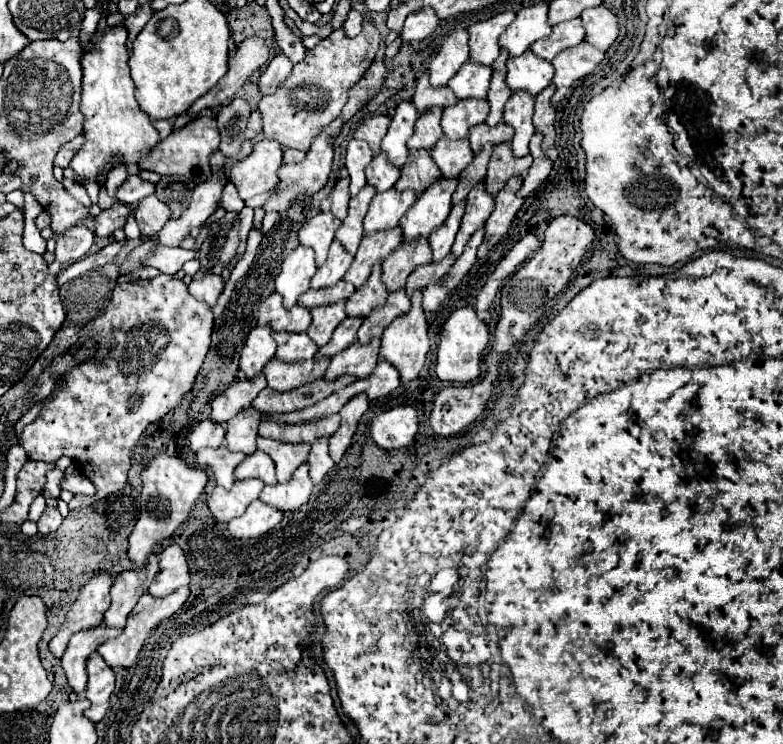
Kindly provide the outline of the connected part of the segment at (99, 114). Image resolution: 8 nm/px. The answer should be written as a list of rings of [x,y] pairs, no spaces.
[[[124,25],[110,27],[98,41],[94,35],[88,45],[82,47],[82,103],[84,111],[84,145],[72,157],[70,167],[80,175],[94,175],[112,155],[122,155],[126,165],[138,165],[144,151],[150,151],[160,139],[150,117],[140,109],[134,91],[136,85],[130,79],[128,69],[128,31]]]

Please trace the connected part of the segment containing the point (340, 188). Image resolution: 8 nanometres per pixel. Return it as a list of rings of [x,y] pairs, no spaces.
[[[340,177],[338,183],[334,185],[332,193],[330,193],[330,201],[332,201],[332,213],[338,219],[344,219],[348,213],[348,201],[350,201],[350,193],[348,193],[348,185],[350,185],[350,177]]]

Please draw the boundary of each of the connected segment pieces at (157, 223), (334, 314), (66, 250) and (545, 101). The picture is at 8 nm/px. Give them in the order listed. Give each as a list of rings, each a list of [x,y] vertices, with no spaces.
[[[156,195],[152,197],[146,197],[144,201],[138,203],[136,207],[136,221],[138,221],[138,227],[140,231],[146,235],[146,237],[152,237],[156,235],[164,223],[170,219],[170,209],[158,201]]]
[[[338,301],[336,305],[320,305],[320,309],[312,311],[312,325],[308,327],[308,335],[314,339],[318,347],[326,345],[338,327],[338,323],[346,317],[344,313],[344,301]]]
[[[74,225],[66,233],[56,235],[56,261],[78,261],[94,243],[94,233],[86,225]]]
[[[548,85],[544,91],[540,91],[536,95],[536,109],[534,109],[534,127],[540,133],[544,133],[542,151],[550,159],[556,159],[558,157],[558,151],[556,151],[556,145],[554,145],[554,139],[556,139],[556,133],[554,133],[554,117],[556,117],[556,111],[550,105],[550,99],[554,95],[554,89],[556,89],[554,85]]]

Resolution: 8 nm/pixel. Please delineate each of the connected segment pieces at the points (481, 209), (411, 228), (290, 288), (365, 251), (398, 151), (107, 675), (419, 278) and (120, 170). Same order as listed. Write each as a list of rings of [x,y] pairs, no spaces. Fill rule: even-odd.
[[[480,179],[472,191],[468,193],[468,205],[466,205],[466,213],[462,217],[462,225],[460,231],[456,235],[456,241],[452,245],[452,253],[456,257],[460,257],[460,253],[464,251],[466,241],[472,237],[472,233],[480,227],[486,225],[486,219],[490,217],[492,209],[494,209],[494,195],[490,195],[486,189],[486,179]]]
[[[438,177],[434,185],[428,185],[428,191],[420,193],[412,209],[400,221],[404,229],[404,239],[428,237],[436,227],[440,227],[452,207],[452,193],[456,191],[458,177]]]
[[[298,245],[282,263],[282,271],[276,277],[276,291],[284,297],[284,307],[296,305],[298,297],[310,289],[310,279],[316,273],[314,253],[310,247]]]
[[[400,225],[396,229],[388,229],[388,233],[368,233],[364,235],[358,253],[354,255],[354,261],[348,269],[348,273],[344,275],[346,281],[354,283],[356,287],[362,287],[372,271],[372,265],[386,259],[394,247],[398,247],[402,243],[400,237]]]
[[[402,101],[396,107],[396,113],[392,117],[392,123],[388,127],[386,137],[382,139],[382,149],[384,149],[384,153],[388,153],[388,159],[396,167],[402,167],[406,163],[406,157],[408,157],[406,141],[414,133],[416,119],[418,119],[418,111],[412,105],[412,101]]]
[[[92,653],[88,657],[88,685],[86,685],[86,699],[92,703],[90,709],[86,709],[86,717],[94,723],[98,723],[110,705],[110,695],[114,691],[114,673],[106,665],[106,661],[98,655]]]
[[[448,253],[448,257],[444,257],[444,261],[432,261],[428,265],[418,265],[406,281],[406,293],[412,295],[414,289],[424,289],[430,283],[438,283],[444,277],[444,273],[454,265],[454,261],[456,261],[456,257],[452,257],[452,253]]]
[[[118,165],[114,169],[108,171],[108,179],[106,179],[106,191],[110,197],[116,195],[116,189],[120,187],[120,183],[128,177],[128,169],[124,169],[124,165]]]

